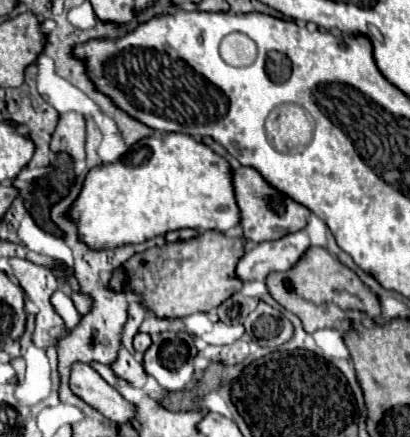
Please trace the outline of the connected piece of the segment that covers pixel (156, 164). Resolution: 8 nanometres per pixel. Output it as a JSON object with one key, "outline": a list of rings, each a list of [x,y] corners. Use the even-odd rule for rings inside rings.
{"outline":[[[169,134],[161,140],[143,138],[119,162],[97,166],[87,174],[85,186],[71,208],[71,218],[75,220],[83,242],[97,250],[121,244],[139,244],[181,228],[227,232],[241,226],[231,174],[233,166],[223,156],[187,134]]]}

